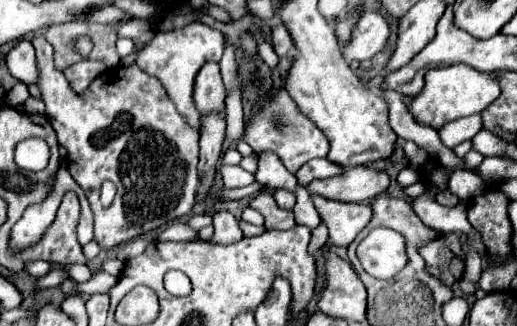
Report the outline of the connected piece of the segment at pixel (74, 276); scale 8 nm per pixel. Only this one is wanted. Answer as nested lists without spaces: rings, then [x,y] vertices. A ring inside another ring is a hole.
[[[51,263],[51,265],[52,268],[66,267],[66,270],[70,275],[70,279],[74,280],[77,283],[84,283],[92,277],[92,273],[86,265],[82,265],[81,267],[75,267],[74,264],[62,265],[58,263]]]

